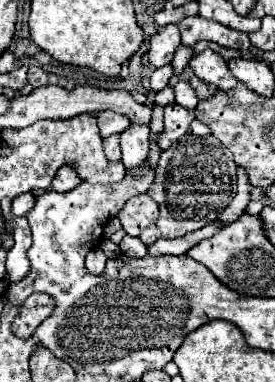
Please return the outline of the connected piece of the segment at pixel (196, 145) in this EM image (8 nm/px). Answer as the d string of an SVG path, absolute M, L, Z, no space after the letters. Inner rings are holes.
M191 134L183 136L179 142L175 142L169 150L161 154L159 166L155 170L155 180L149 188L149 196L159 204L159 218L139 234L139 240L149 246L159 238L173 240L173 238L185 236L187 232L203 228L205 224L213 222L229 206L229 202L233 200L233 192L237 192L237 166L233 162L231 152L213 136L211 140L191 136Z

